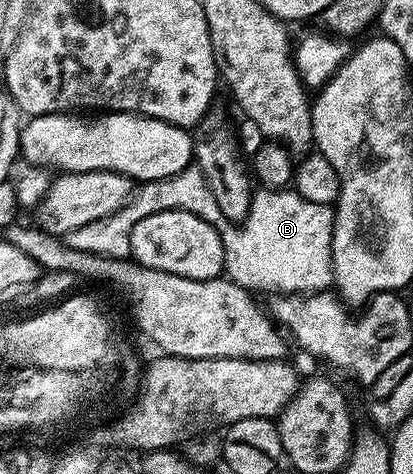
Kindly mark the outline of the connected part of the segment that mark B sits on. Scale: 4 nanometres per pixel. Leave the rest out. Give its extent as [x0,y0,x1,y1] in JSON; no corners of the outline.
[64,164,334,296]

